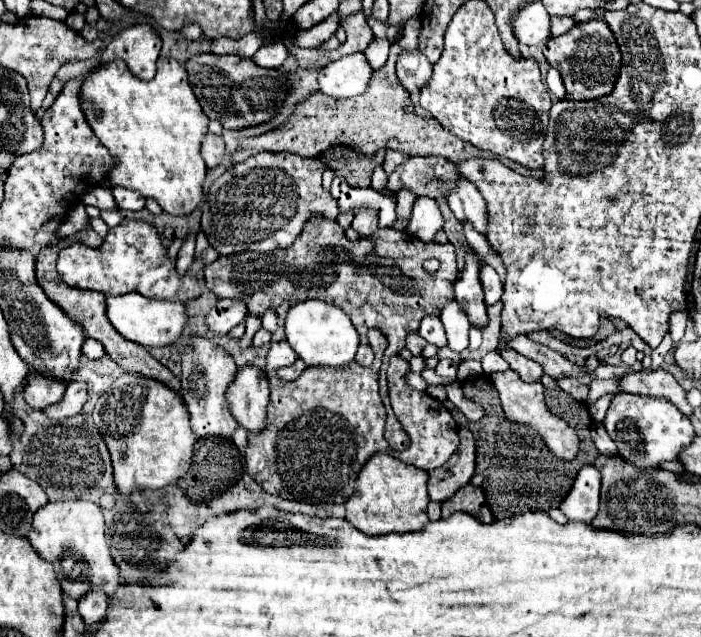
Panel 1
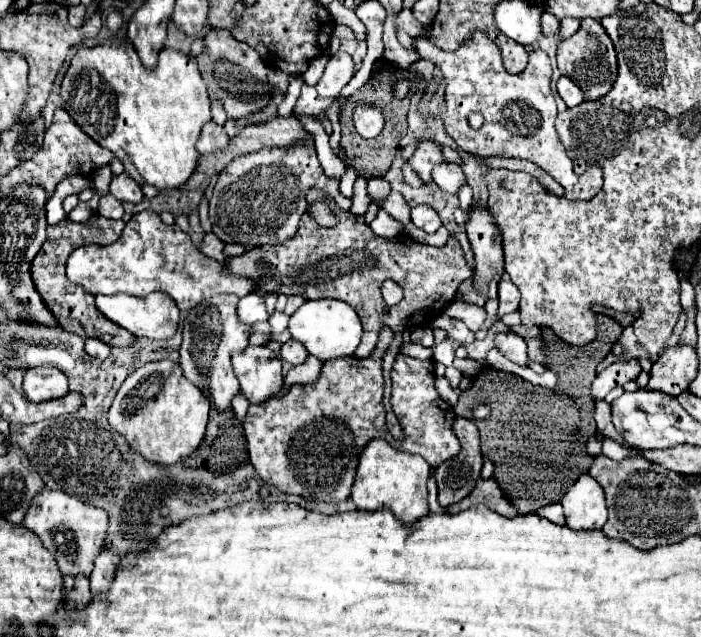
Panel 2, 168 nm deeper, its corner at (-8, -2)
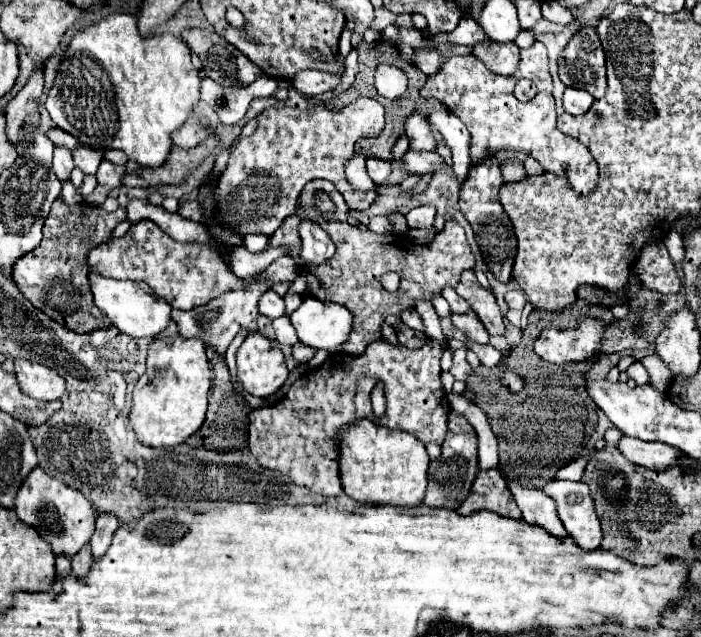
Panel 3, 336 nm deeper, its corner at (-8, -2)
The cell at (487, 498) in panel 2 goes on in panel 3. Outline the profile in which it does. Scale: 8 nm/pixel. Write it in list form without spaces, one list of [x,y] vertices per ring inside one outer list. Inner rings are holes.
[[[481,470],[473,482],[473,488],[465,502],[457,508],[461,516],[467,516],[477,510],[491,510],[507,518],[521,518],[521,510],[517,508],[513,494],[505,480],[501,480],[501,472]]]

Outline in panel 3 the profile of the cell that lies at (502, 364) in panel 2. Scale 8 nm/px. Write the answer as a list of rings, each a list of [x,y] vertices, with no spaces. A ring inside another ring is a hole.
[[[469,310],[465,314],[453,314],[451,320],[453,320],[453,326],[457,330],[461,330],[473,342],[477,342],[477,344],[487,344],[489,342],[489,332],[485,330],[485,326],[481,324],[481,320],[477,318],[477,314],[473,310]]]

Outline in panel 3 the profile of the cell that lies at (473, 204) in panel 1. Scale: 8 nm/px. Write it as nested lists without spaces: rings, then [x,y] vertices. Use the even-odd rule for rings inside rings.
[[[409,150],[403,156],[403,162],[407,166],[407,172],[419,172],[419,174],[439,172],[439,170],[447,168],[445,160],[437,152],[413,152],[413,150]]]

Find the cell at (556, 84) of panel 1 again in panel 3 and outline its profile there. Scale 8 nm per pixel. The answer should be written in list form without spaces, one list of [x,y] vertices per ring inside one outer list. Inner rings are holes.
[[[565,88],[563,92],[563,108],[569,114],[583,114],[589,110],[589,106],[593,104],[593,96],[585,90],[577,90],[577,88]]]

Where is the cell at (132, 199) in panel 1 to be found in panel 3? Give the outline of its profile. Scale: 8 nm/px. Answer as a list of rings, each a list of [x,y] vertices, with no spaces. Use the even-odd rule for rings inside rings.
[[[101,160],[101,166],[97,170],[97,194],[91,194],[85,198],[87,204],[93,206],[101,206],[105,202],[105,198],[109,196],[111,190],[119,188],[123,184],[123,176],[125,176],[125,168],[123,166],[115,166],[107,160]]]

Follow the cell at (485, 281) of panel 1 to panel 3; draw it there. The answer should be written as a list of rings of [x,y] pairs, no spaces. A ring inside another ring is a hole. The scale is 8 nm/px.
[[[509,290],[505,294],[505,302],[513,310],[523,310],[523,306],[525,306],[525,294],[519,292],[519,290]]]

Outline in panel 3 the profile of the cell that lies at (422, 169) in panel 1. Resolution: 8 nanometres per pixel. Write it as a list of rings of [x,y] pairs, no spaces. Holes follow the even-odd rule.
[[[415,112],[407,122],[405,122],[405,134],[409,138],[409,148],[417,152],[435,152],[437,142],[431,134],[431,126],[427,122],[427,116]]]

